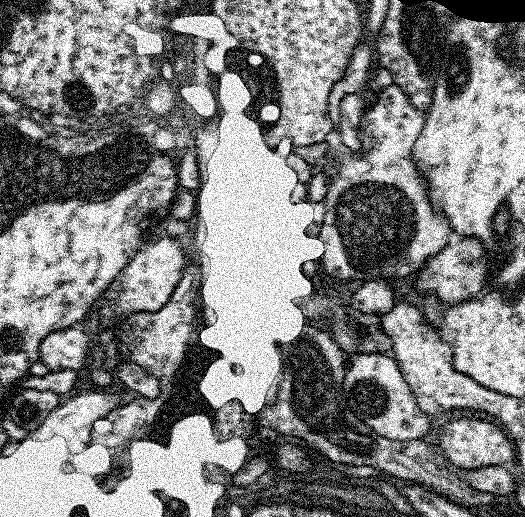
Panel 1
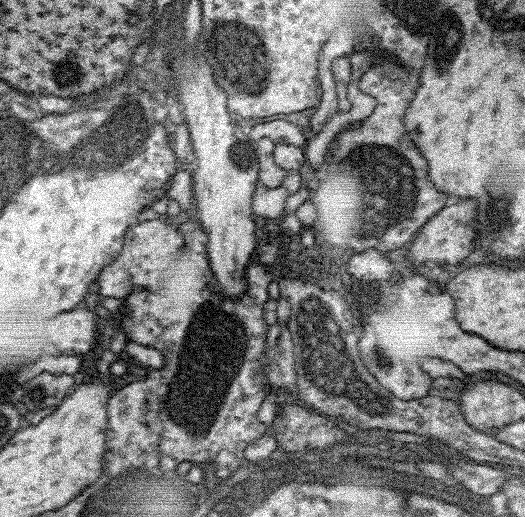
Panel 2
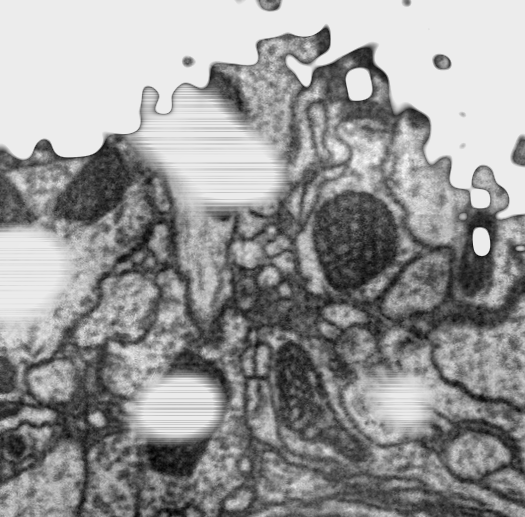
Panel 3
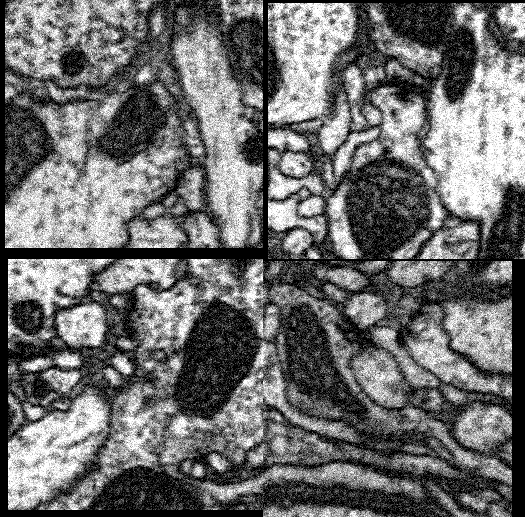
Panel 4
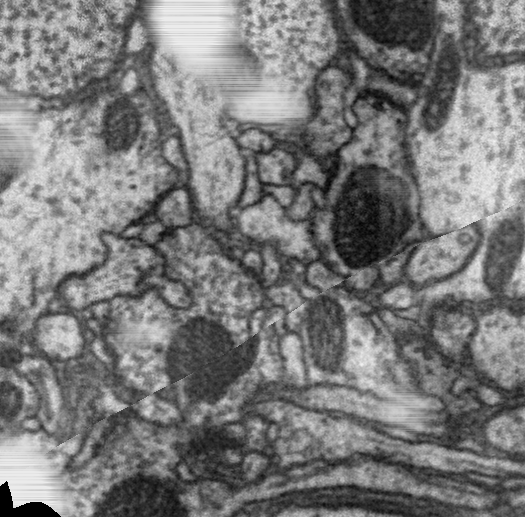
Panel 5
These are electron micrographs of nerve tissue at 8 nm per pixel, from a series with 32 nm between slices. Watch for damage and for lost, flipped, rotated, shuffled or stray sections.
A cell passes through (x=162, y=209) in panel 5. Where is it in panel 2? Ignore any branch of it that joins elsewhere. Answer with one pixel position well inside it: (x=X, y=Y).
(x=181, y=190)

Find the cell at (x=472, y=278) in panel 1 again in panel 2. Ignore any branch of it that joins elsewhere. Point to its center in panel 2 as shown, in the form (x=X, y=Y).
(x=449, y=237)

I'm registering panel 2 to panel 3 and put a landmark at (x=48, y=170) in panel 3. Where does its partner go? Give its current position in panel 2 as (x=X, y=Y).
(x=70, y=119)

